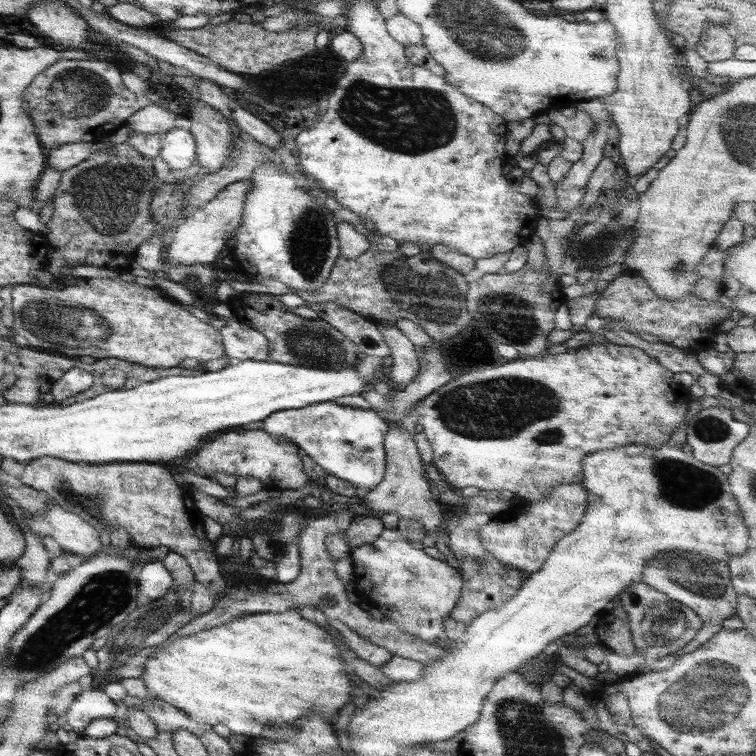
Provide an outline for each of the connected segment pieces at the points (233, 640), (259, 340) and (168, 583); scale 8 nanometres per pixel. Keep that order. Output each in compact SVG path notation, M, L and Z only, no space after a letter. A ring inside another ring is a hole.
M287 610L280 613L256 613L246 614L244 618L236 618L232 622L221 624L216 628L204 630L194 634L194 636L183 636L177 638L172 644L157 650L145 664L144 672L141 679L145 682L149 696L155 696L186 713L194 722L210 725L222 724L226 728L230 728L232 734L246 734L246 736L262 736L266 740L282 740L286 736L290 736L296 728L296 720L302 718L304 714L316 712L320 714L324 720L330 720L338 710L342 710L350 700L352 700L352 686L350 686L350 678L346 676L344 670L344 662L340 660L340 650L334 644L334 639L328 631L318 626L316 623L305 619L300 615L299 611Z
M235 317L227 318L227 321L219 332L229 365L236 365L243 360L266 361L270 352L268 340Z
M152 559L137 569L138 589L142 600L156 600L173 588L172 575L164 565L161 559Z

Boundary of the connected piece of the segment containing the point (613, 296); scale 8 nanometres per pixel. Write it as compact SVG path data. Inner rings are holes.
M624 273L603 285L596 302L597 316L608 322L621 324L628 330L646 333L658 337L659 343L668 344L698 354L712 349L718 336L718 326L722 320L730 317L730 307L722 303L708 302L689 294L678 301L668 301L656 296L644 279L636 273Z

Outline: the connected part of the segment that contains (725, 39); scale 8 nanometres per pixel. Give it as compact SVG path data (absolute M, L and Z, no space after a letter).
M709 24L695 49L706 62L713 63L732 58L738 43L734 35L729 33L726 26Z

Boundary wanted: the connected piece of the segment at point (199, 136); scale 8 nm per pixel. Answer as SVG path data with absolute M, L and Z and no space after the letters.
M196 98L188 102L185 116L190 120L189 131L195 138L195 161L207 173L221 169L233 149L233 140L239 134L234 124Z

